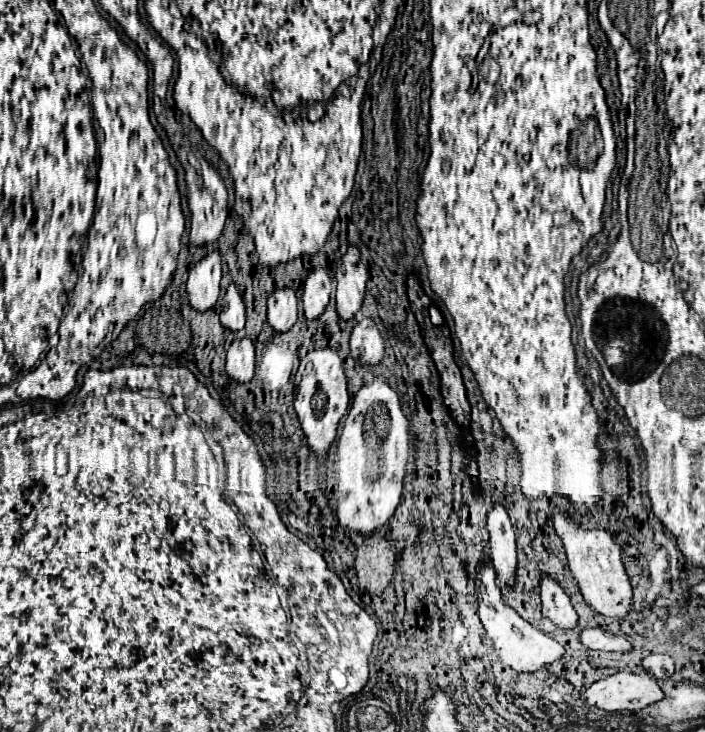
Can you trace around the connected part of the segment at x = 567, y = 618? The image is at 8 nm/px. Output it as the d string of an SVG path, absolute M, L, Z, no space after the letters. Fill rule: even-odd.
M540 574L540 598L542 598L542 614L552 620L554 626L574 628L578 622L578 614L570 604L570 598L562 590L562 586L550 576Z

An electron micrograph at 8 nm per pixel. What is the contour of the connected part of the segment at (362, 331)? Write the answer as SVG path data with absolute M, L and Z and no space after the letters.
M372 318L360 320L350 336L350 352L360 364L378 364L384 356L384 338Z

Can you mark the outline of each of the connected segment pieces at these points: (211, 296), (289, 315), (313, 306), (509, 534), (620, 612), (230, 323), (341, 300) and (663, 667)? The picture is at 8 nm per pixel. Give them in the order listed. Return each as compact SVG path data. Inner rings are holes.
M210 252L190 270L186 292L194 310L204 312L216 304L220 296L220 278L222 278L220 264L222 264L220 252Z
M292 288L276 290L268 296L268 322L276 332L286 332L298 320L298 300Z
M322 266L314 268L304 282L302 304L304 304L306 320L318 318L324 312L324 308L330 300L330 294L332 294L332 280L330 280L328 270Z
M500 502L492 504L492 510L488 512L486 518L486 530L490 534L490 556L498 572L498 578L506 584L514 584L516 540L504 504Z
M558 506L552 510L552 524L564 544L570 572L576 578L580 592L584 600L588 602L588 606L604 616L624 616L632 604L632 588L624 572L622 550L610 536L610 532L604 528L592 528L592 530L580 528L568 516L568 512Z
M232 282L224 294L224 308L220 312L220 322L228 330L242 330L246 322L246 306L238 292L238 286Z
M348 244L346 256L336 264L336 310L342 320L350 320L362 306L368 282L368 268L360 258L360 250Z
M650 654L642 660L642 666L656 678L666 678L674 672L674 662L668 654Z

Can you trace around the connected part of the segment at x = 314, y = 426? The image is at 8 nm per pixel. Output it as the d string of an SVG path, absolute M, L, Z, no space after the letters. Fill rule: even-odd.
M320 348L308 352L300 360L300 368L296 372L296 396L294 396L294 408L298 414L298 420L302 424L302 430L308 438L308 446L316 452L316 456L322 460L326 458L326 452L330 444L336 440L336 430L340 418L348 410L348 390L346 390L346 376L342 368L342 360L338 354L330 348Z

